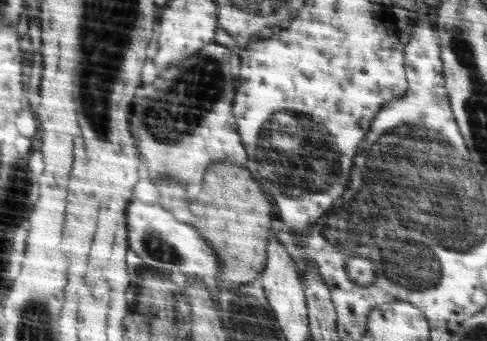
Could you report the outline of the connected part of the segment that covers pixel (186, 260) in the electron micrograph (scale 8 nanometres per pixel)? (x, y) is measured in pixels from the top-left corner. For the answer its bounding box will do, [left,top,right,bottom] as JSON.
[127,200,218,278]

